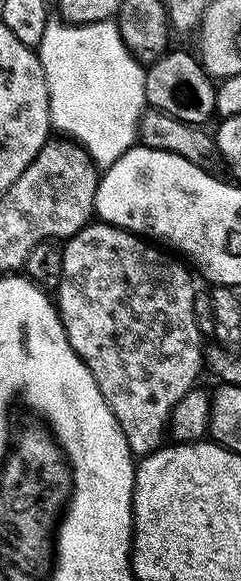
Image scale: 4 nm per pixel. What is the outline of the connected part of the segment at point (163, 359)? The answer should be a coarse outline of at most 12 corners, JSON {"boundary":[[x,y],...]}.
{"boundary":[[85,225],[57,313],[137,459],[207,365],[184,260]]}

